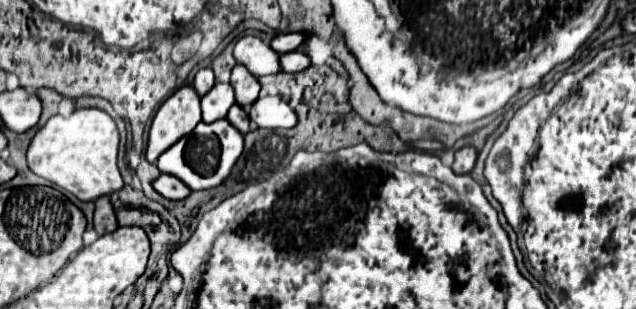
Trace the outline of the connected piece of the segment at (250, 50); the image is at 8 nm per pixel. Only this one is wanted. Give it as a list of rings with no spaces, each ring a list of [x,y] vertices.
[[[251,35],[241,37],[235,43],[233,57],[237,63],[245,65],[255,77],[263,77],[263,75],[281,71],[279,53],[273,53],[273,49],[269,49],[269,43],[261,41],[259,37],[251,37]]]

